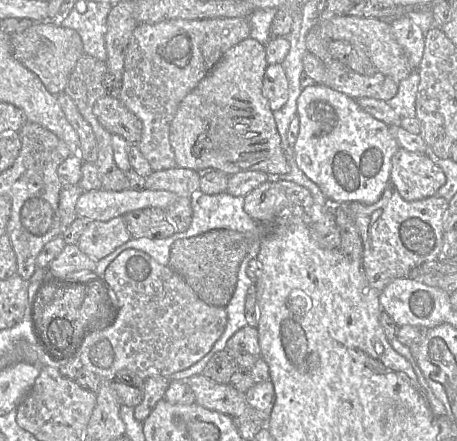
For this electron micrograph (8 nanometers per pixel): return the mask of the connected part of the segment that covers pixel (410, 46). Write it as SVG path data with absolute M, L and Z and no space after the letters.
M397 16L388 23L397 42L404 49L411 66L418 70L425 45L425 36L421 28L408 16Z

